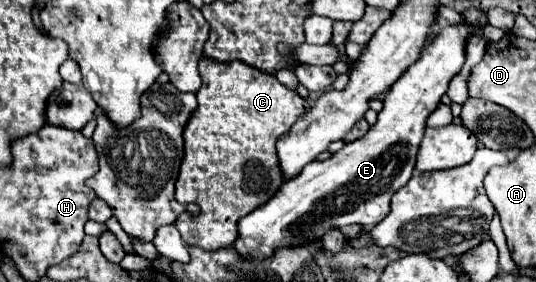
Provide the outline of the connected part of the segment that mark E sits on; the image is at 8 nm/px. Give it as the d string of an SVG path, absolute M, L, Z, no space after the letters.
M460 23L458 27L448 27L442 33L428 37L420 61L416 61L412 69L408 69L384 95L384 109L378 113L378 121L370 127L370 131L364 137L352 143L344 143L344 147L326 161L312 161L312 165L306 165L302 169L300 177L292 177L284 181L284 185L270 201L256 207L252 213L248 213L238 221L238 239L232 245L236 253L242 259L262 261L272 257L278 247L298 247L298 245L310 245L314 241L320 241L322 235L334 227L338 229L350 223L358 223L364 225L364 229L372 229L378 221L382 221L384 215L388 215L390 211L392 195L400 187L404 187L412 177L412 167L416 163L418 145L424 137L426 119L438 107L440 97L446 93L450 79L460 73L464 65L464 45L468 37L470 37L470 27L466 23Z

